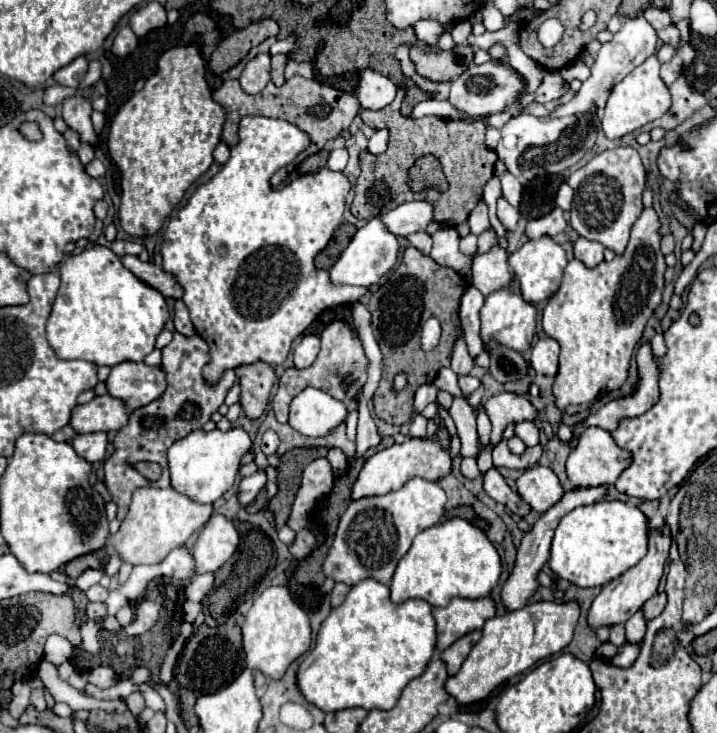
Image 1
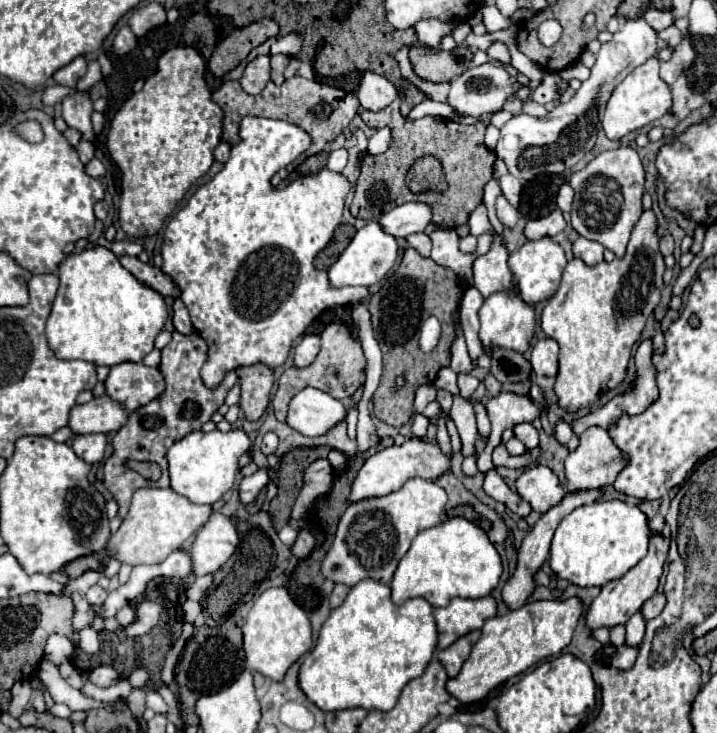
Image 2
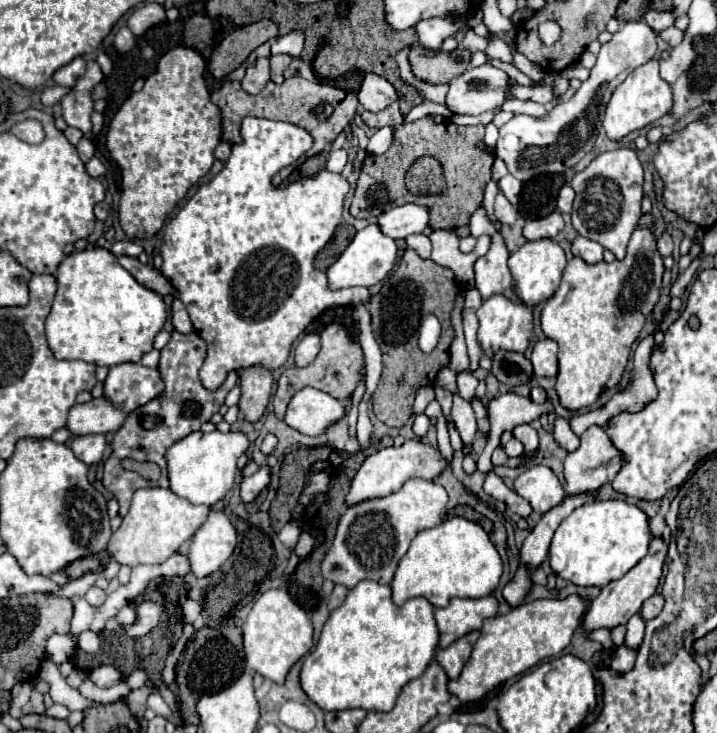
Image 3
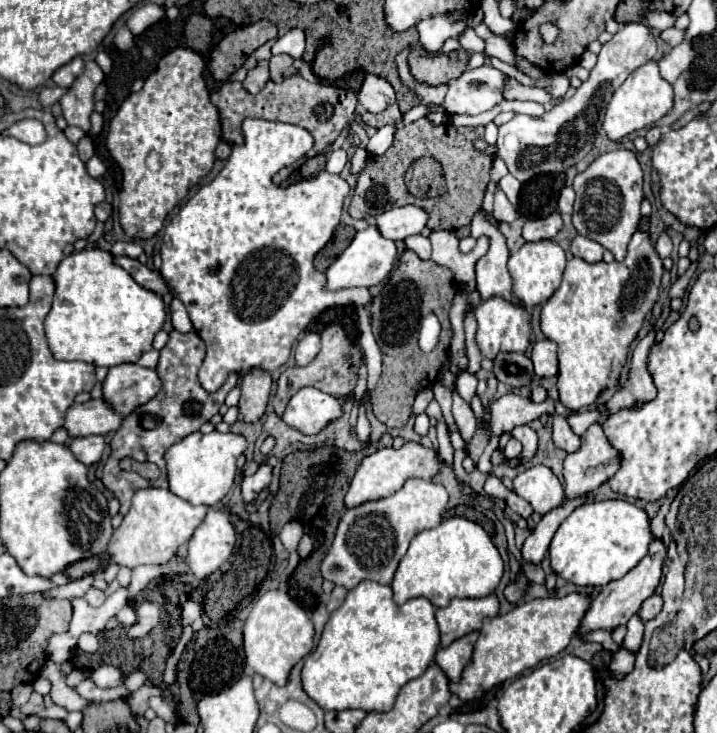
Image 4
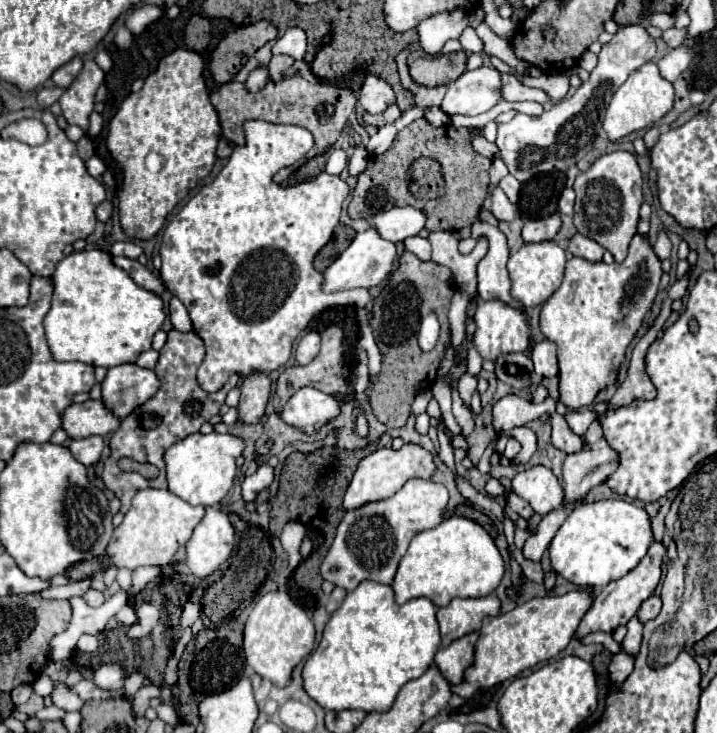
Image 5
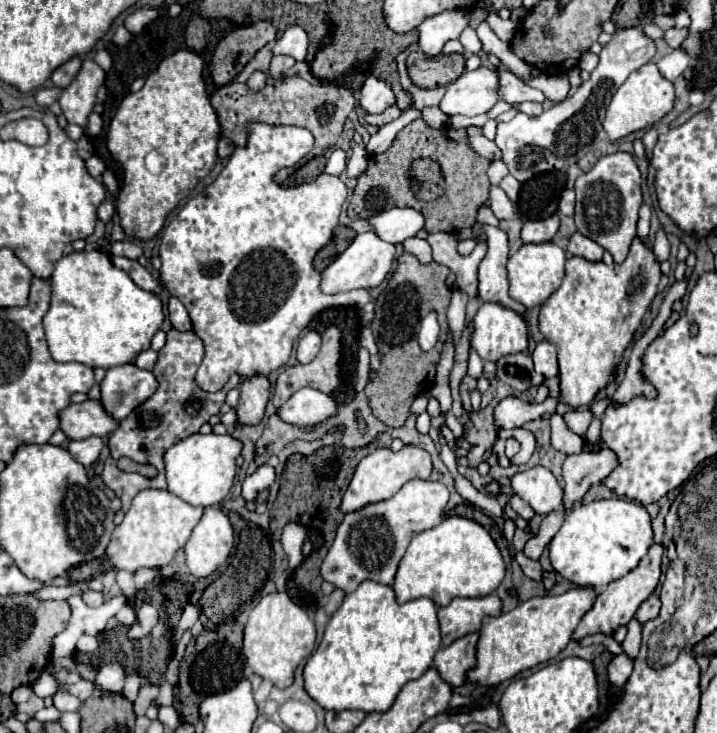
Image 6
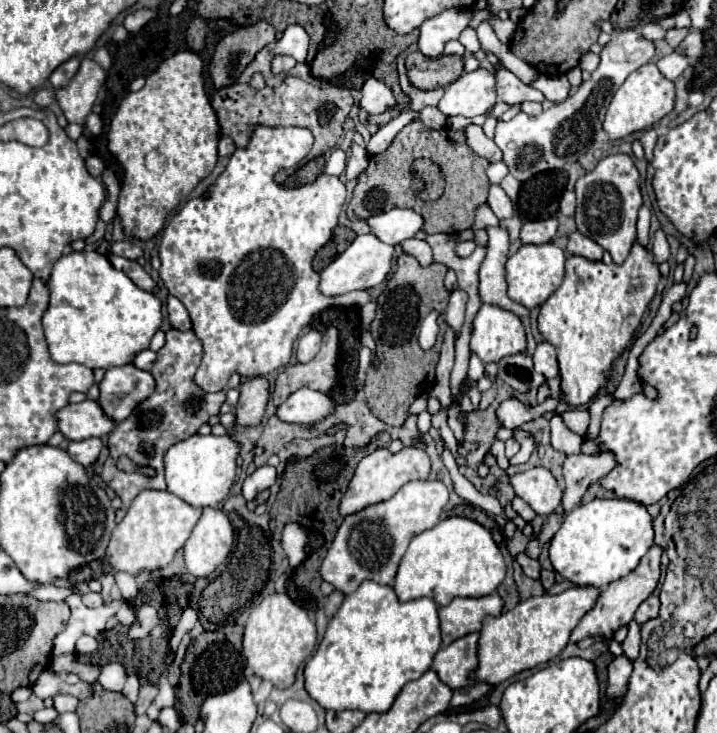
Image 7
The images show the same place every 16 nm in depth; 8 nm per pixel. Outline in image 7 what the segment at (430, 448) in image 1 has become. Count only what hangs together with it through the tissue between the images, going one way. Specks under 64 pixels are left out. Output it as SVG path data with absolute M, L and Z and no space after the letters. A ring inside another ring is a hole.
M406 446L396 454L392 454L386 448L374 450L372 454L368 454L366 458L360 460L358 470L354 472L354 478L350 480L350 486L348 486L346 494L342 496L342 502L340 502L342 516L358 512L360 508L366 508L368 504L376 504L380 500L392 498L408 480L426 480L430 474L430 468L432 468L430 456L426 454L426 450L422 450L418 446Z

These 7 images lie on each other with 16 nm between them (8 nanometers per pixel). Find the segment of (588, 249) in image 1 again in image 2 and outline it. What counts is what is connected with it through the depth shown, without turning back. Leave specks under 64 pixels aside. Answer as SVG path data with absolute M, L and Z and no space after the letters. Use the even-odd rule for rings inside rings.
M578 238L576 242L574 242L574 248L572 248L572 252L574 252L574 256L576 258L580 258L584 264L588 264L588 266L596 266L596 264L600 264L602 260L604 260L604 246L602 244L598 244L598 242L592 242L592 240L586 240L586 238Z

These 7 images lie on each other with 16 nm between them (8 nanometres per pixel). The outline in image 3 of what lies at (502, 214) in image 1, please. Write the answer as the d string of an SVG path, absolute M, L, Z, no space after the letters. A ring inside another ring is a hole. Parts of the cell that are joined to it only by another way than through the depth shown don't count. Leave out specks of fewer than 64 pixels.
M502 192L496 196L496 216L506 226L514 226L514 222L518 220L518 210L506 200Z

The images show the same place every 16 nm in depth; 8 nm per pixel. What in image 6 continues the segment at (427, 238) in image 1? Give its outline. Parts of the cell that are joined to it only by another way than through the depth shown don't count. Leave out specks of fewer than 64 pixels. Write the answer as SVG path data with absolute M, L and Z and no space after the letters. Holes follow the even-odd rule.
M412 236L404 242L404 250L406 252L412 252L420 262L430 262L432 260L432 248L430 244L424 240L424 238L418 238L418 236Z

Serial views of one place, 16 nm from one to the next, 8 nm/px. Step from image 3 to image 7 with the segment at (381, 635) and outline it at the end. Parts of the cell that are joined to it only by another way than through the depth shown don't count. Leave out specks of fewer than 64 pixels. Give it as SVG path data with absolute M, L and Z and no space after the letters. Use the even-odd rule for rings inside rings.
M364 580L352 594L348 594L328 622L326 634L318 650L308 658L304 666L306 692L324 710L362 710L362 712L388 712L402 686L420 678L430 670L434 654L440 648L438 606L430 598L418 598L400 604L392 586L382 586L372 580Z

